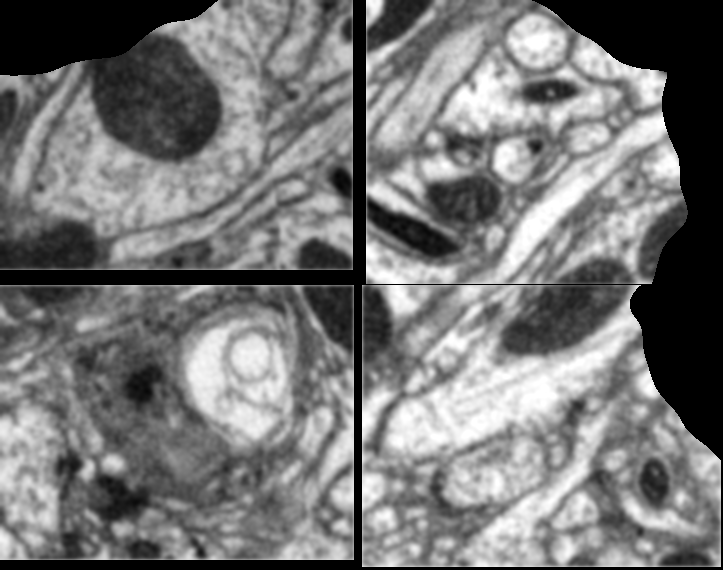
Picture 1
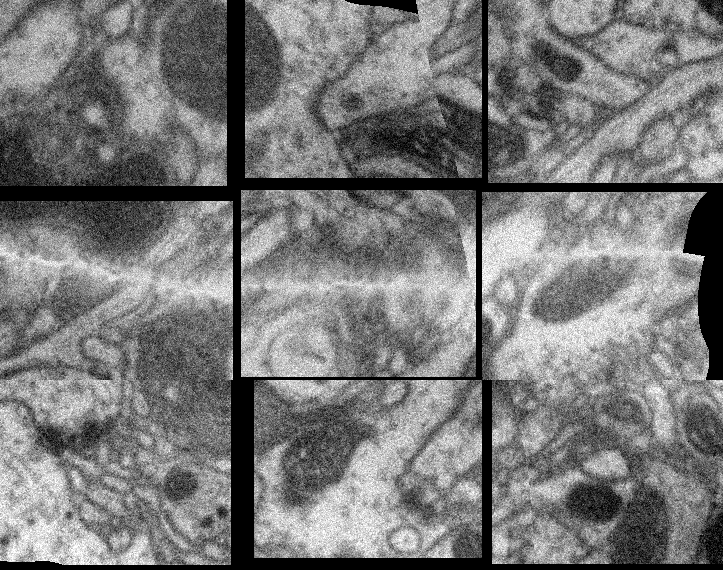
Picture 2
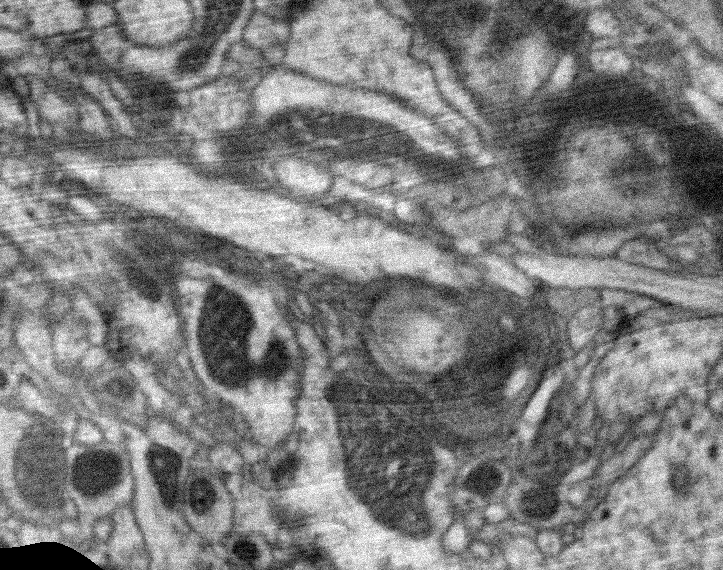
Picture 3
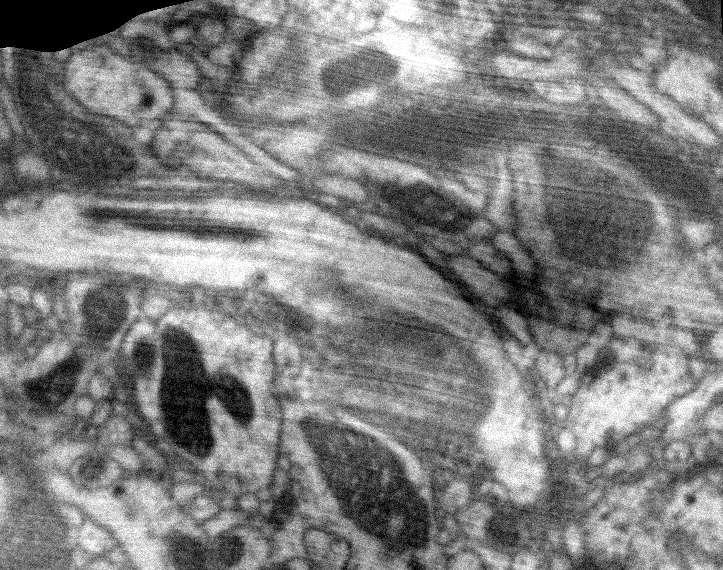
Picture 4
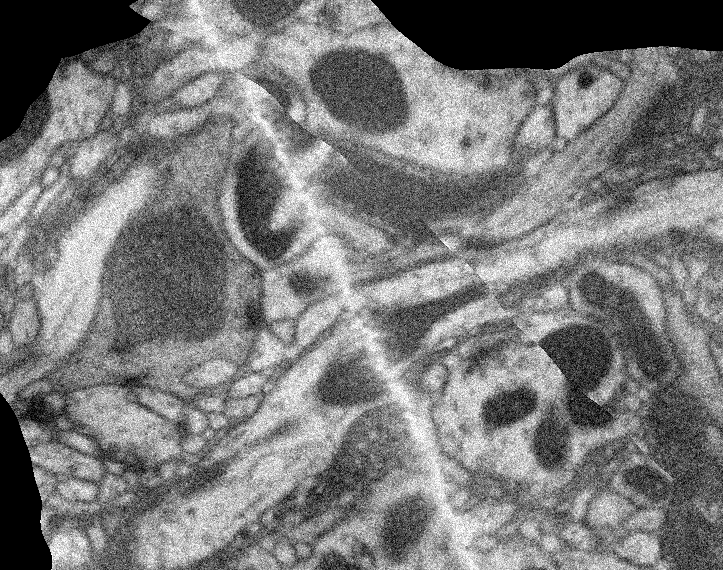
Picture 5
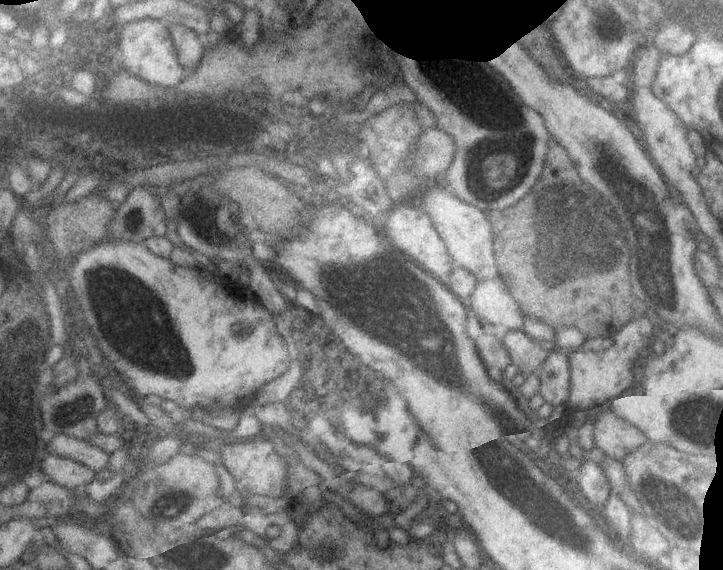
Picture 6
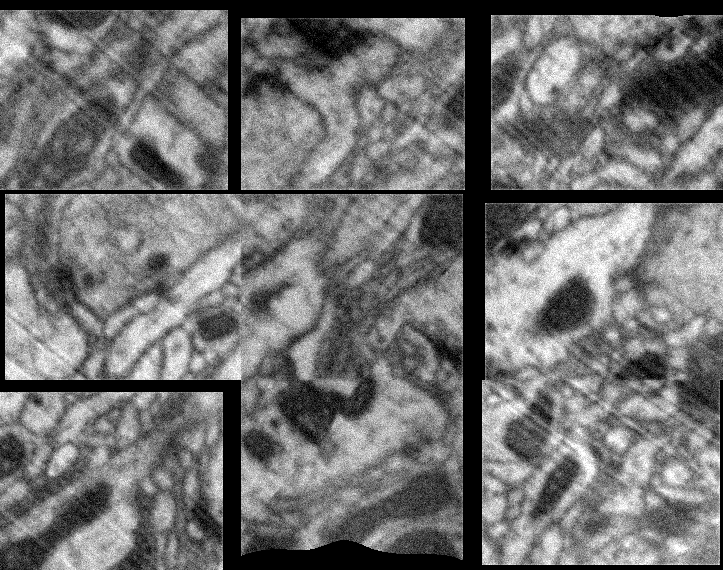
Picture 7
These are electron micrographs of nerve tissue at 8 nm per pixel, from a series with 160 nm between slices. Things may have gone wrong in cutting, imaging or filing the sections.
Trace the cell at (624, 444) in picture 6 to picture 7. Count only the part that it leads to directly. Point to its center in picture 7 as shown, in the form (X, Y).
(41, 413)

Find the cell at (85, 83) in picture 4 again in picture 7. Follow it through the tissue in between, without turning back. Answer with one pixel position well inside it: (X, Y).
(560, 60)

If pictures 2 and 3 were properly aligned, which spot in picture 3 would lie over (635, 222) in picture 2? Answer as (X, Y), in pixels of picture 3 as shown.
(50, 184)

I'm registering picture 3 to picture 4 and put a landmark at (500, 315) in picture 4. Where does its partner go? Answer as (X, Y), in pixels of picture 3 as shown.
(516, 288)

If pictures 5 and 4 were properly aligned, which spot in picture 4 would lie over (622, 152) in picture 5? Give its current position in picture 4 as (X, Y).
(78, 159)

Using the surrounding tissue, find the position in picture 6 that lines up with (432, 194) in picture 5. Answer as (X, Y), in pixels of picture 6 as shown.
(291, 133)

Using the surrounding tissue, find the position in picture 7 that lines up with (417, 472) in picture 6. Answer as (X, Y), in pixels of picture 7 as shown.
(214, 457)

